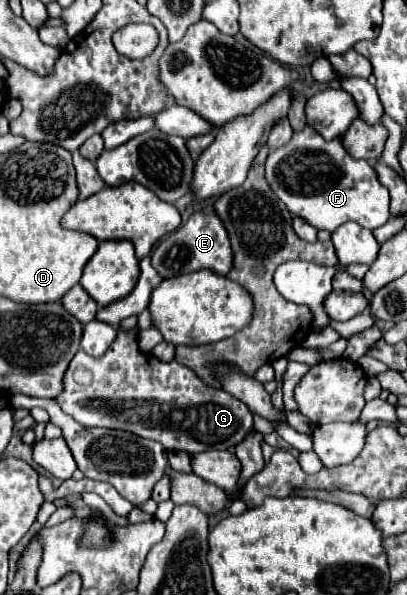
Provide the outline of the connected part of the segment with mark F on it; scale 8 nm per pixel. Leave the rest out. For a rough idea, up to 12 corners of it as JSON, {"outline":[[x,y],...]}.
{"outline":[[310,125],[266,157],[292,215],[332,233],[390,219],[388,189]]}

